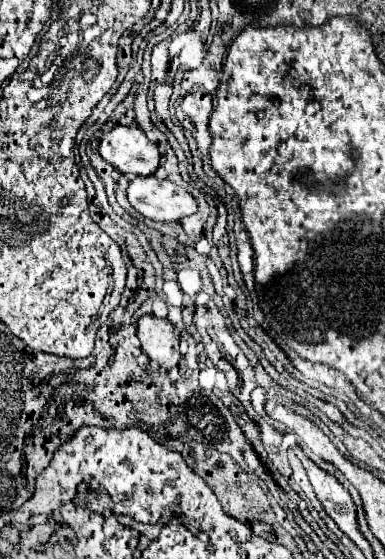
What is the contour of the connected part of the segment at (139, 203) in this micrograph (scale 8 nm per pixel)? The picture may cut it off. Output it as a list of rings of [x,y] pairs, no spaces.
[[[156,176],[134,178],[128,186],[128,202],[142,216],[158,222],[178,222],[196,212],[196,200],[182,186],[176,186],[170,180],[158,180]]]

